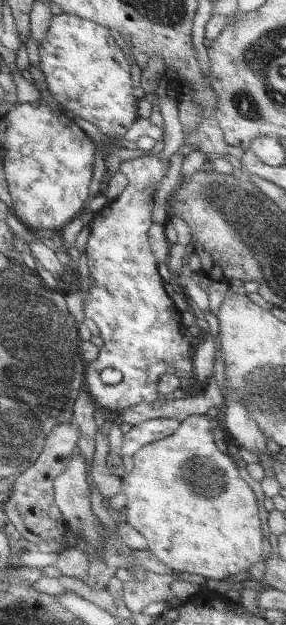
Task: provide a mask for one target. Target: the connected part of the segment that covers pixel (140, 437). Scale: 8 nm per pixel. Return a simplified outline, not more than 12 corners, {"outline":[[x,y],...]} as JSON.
{"outline":[[150,419],[122,436],[120,456],[162,440],[178,428],[176,419]]}

